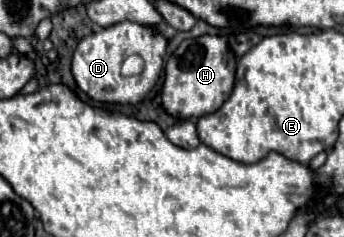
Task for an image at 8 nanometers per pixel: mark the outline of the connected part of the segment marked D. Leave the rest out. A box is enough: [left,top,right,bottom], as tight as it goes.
[71,22,167,104]

